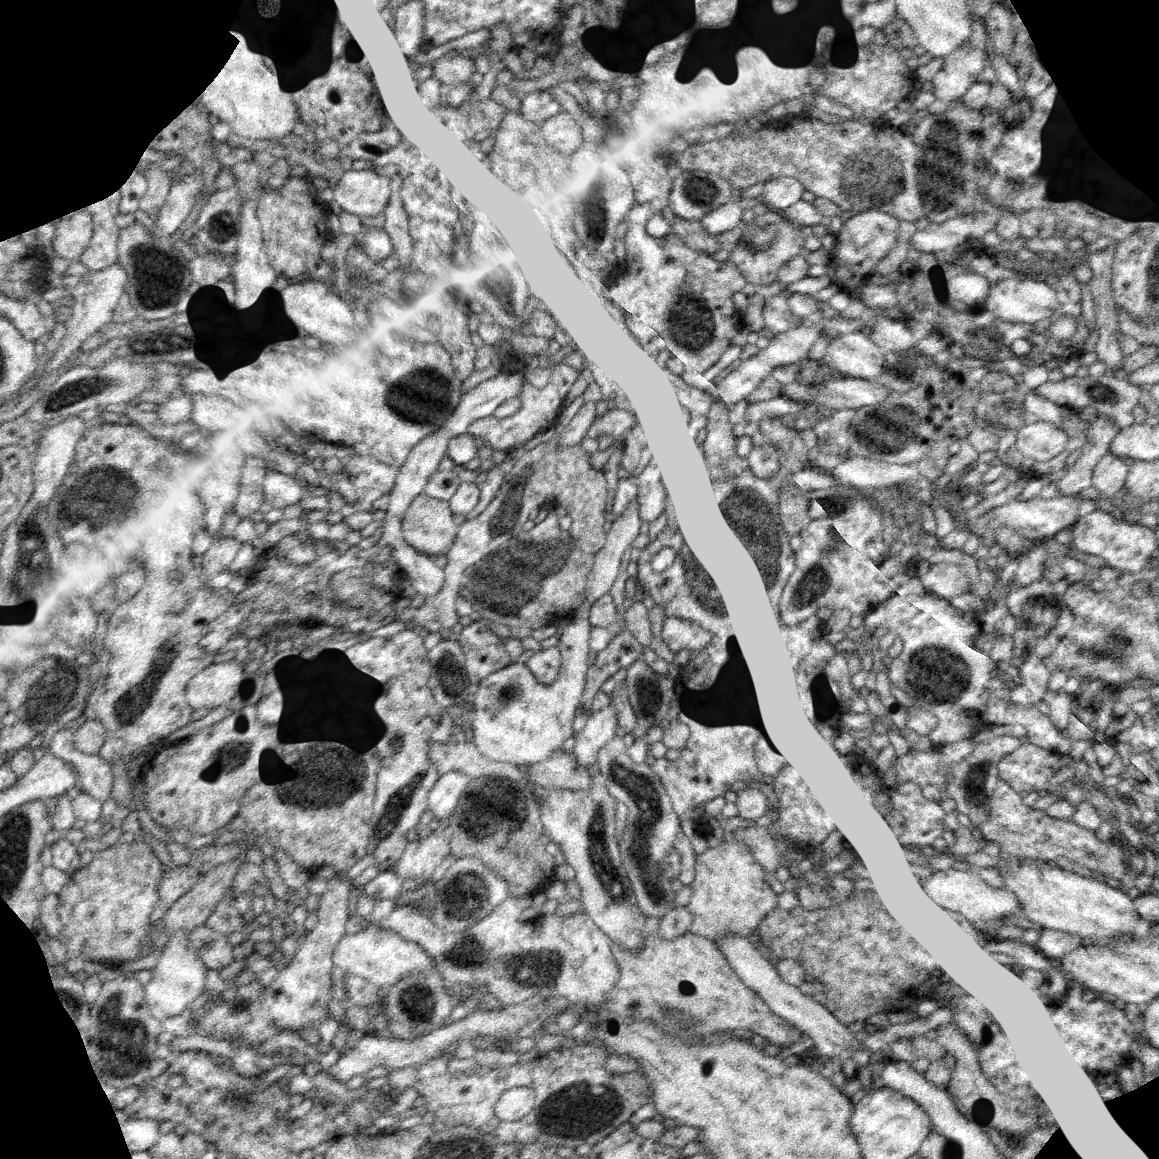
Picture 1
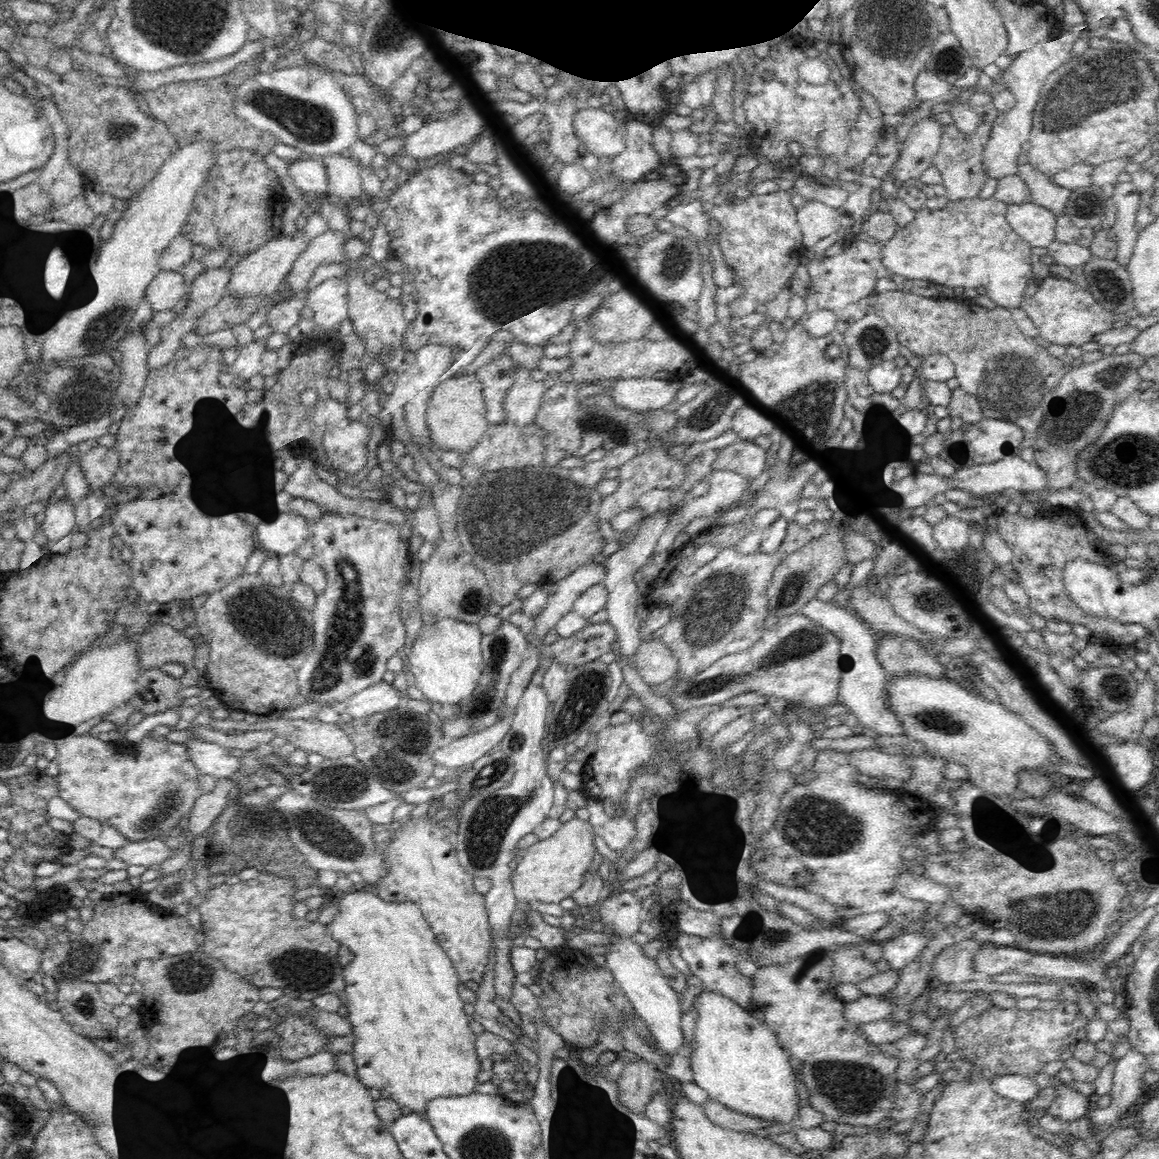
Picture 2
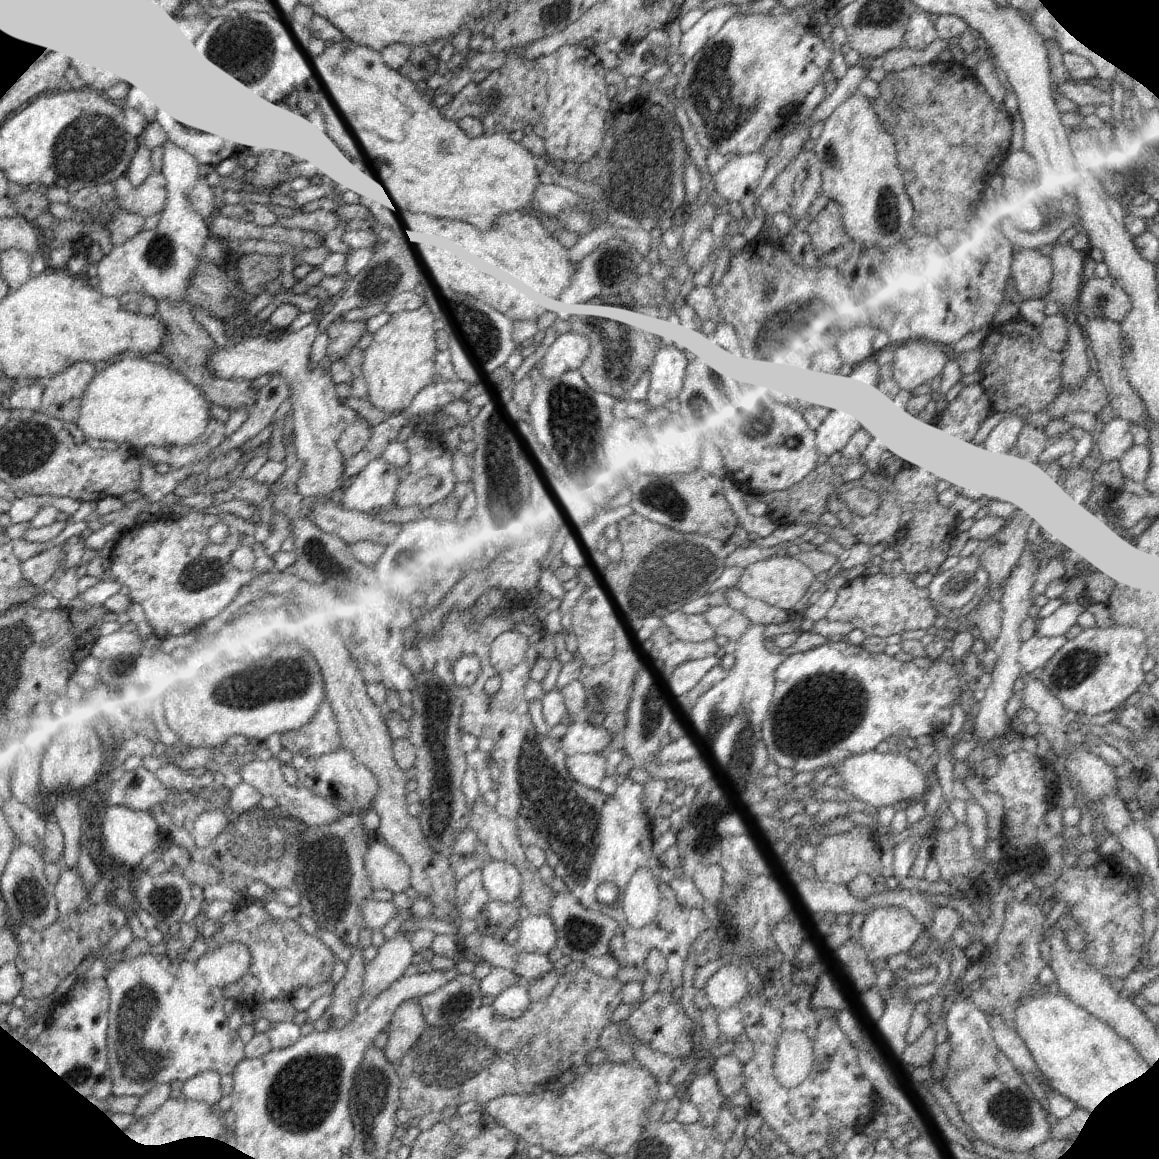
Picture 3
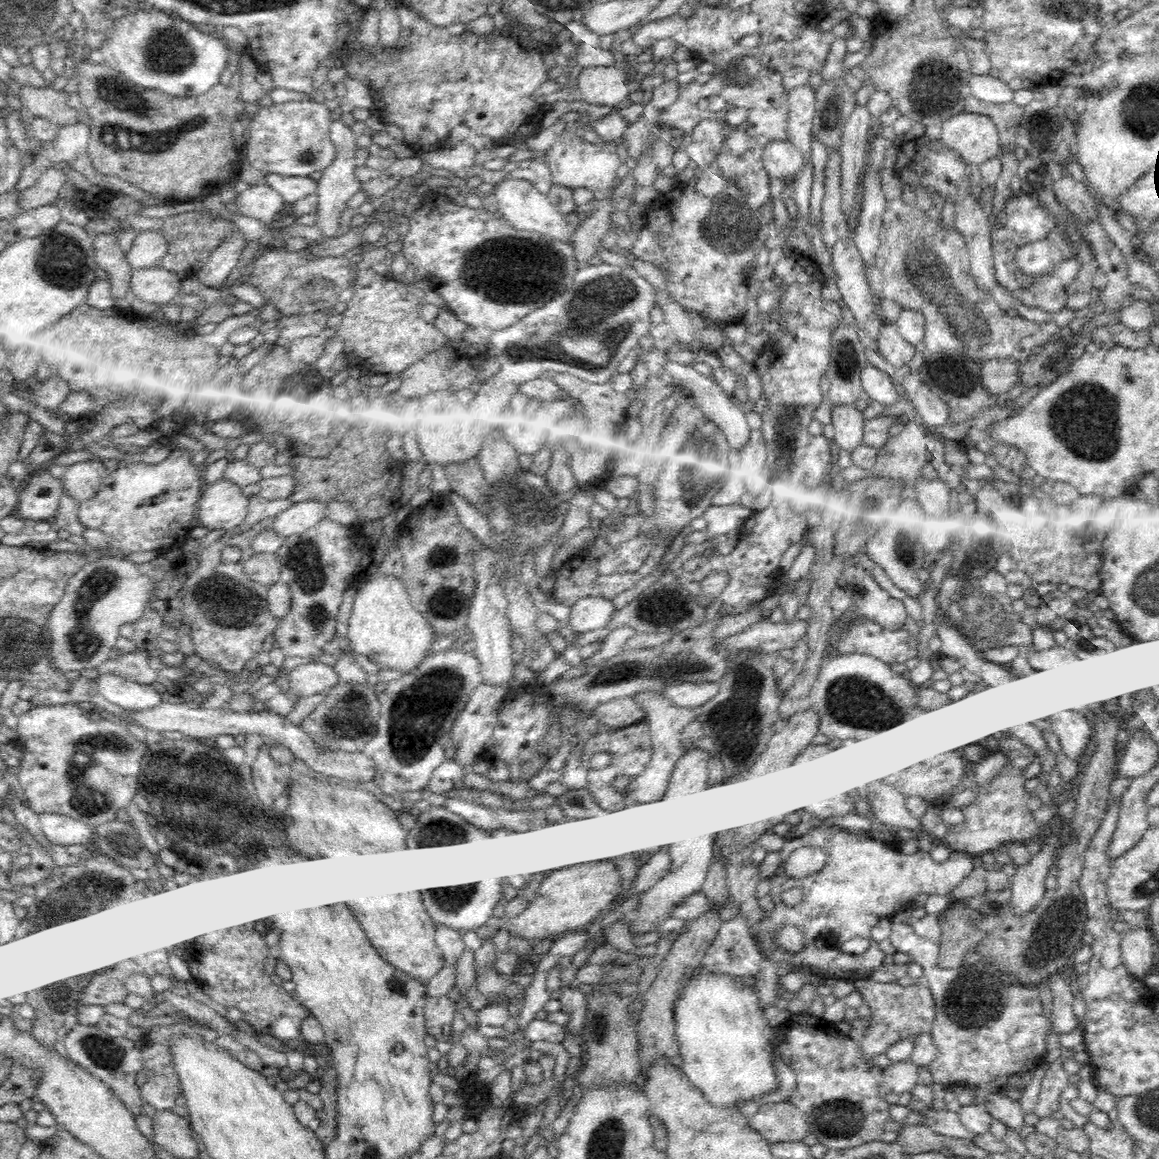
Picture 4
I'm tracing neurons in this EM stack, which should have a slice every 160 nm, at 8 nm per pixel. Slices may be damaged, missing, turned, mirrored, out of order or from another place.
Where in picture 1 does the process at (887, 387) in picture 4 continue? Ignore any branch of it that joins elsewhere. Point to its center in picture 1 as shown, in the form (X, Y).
(718, 221)

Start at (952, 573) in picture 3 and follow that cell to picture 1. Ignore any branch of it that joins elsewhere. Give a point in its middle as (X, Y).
(283, 491)

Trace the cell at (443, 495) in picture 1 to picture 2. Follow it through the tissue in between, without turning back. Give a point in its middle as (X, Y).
(499, 375)

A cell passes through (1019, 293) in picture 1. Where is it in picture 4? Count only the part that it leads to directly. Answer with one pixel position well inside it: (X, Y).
(1152, 568)

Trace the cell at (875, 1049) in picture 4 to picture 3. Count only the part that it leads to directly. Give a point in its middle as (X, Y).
(36, 570)

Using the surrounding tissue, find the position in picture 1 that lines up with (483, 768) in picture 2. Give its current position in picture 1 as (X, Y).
(588, 801)

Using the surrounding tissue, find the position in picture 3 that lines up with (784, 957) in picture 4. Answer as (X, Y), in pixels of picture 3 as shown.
(187, 501)

